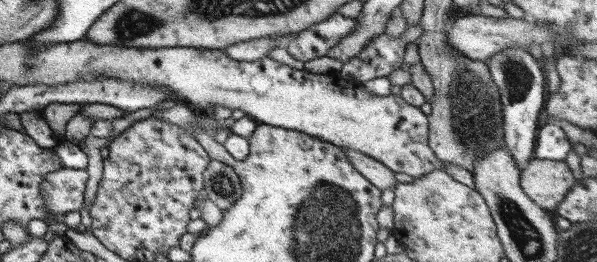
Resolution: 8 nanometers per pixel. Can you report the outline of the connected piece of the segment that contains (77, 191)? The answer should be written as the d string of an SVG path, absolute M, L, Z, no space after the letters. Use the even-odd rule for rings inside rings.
M62 166L46 174L40 183L40 194L54 219L62 221L69 212L81 210L87 180L86 169Z

